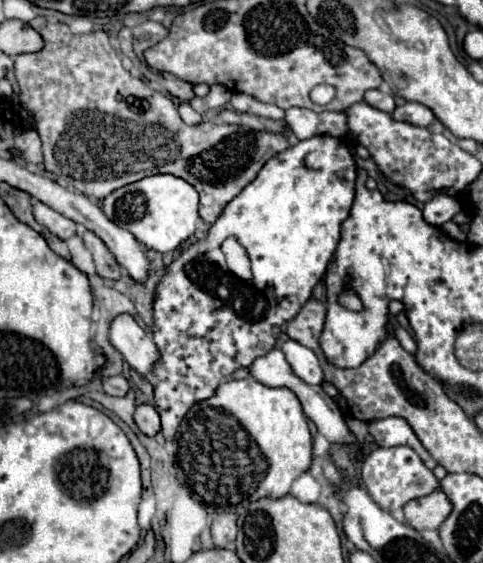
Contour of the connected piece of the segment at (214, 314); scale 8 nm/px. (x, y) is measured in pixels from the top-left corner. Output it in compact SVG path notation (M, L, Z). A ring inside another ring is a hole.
M328 134L312 136L312 138L308 138L308 140L300 140L296 146L288 148L286 152L280 152L278 156L270 158L270 160L264 164L264 168L260 170L260 174L256 176L256 180L250 182L250 184L226 206L224 214L212 224L208 236L206 236L204 240L198 240L198 242L192 244L190 248L182 250L182 254L180 254L178 260L174 262L174 276L164 276L164 284L158 286L158 298L156 298L156 304L154 304L154 328L152 328L152 336L154 336L156 346L160 348L160 354L162 354L162 360L158 362L158 368L154 370L154 378L156 378L154 396L156 396L156 404L160 406L158 410L160 410L160 418L162 418L162 434L164 434L166 440L172 440L172 438L174 438L176 428L178 428L180 420L182 420L184 414L186 414L184 408L190 408L190 406L196 404L198 400L210 398L210 396L216 392L218 384L224 380L226 372L234 372L234 370L238 370L238 368L248 368L254 358L264 356L266 352L270 352L270 350L274 348L274 344L276 344L276 340L278 340L278 334L282 332L282 326L298 314L298 310L302 308L302 304L310 298L312 288L316 286L316 282L318 282L318 280L322 278L322 274L326 272L326 266L328 266L330 258L334 256L334 250L336 250L338 240L340 240L342 222L348 218L350 208L352 208L352 202L354 202L354 182L356 182L356 170L358 170L358 166L356 166L354 156L350 154L352 148L354 148L354 144L352 144L352 142L346 142L346 140L350 140L350 138L348 138L348 136L344 136L344 138L334 138L334 136L328 136ZM228 236L236 236L236 238L240 240L240 244L246 246L246 250L248 250L248 254L250 254L250 260L252 260L252 274L254 274L252 286L254 286L256 290L228 290L228 300L224 300L224 302L204 302L206 296L200 296L200 294L208 294L208 292L206 292L206 284L200 284L200 286L198 286L200 274L198 274L196 264L206 258L206 260L210 260L212 264L216 264L218 268L222 268L226 274L230 274L230 270L228 270L228 266L226 266L226 258L224 258L224 254L222 254L222 250L220 250L222 242L224 242ZM264 284L274 284L274 290L272 290L272 292L264 290Z

